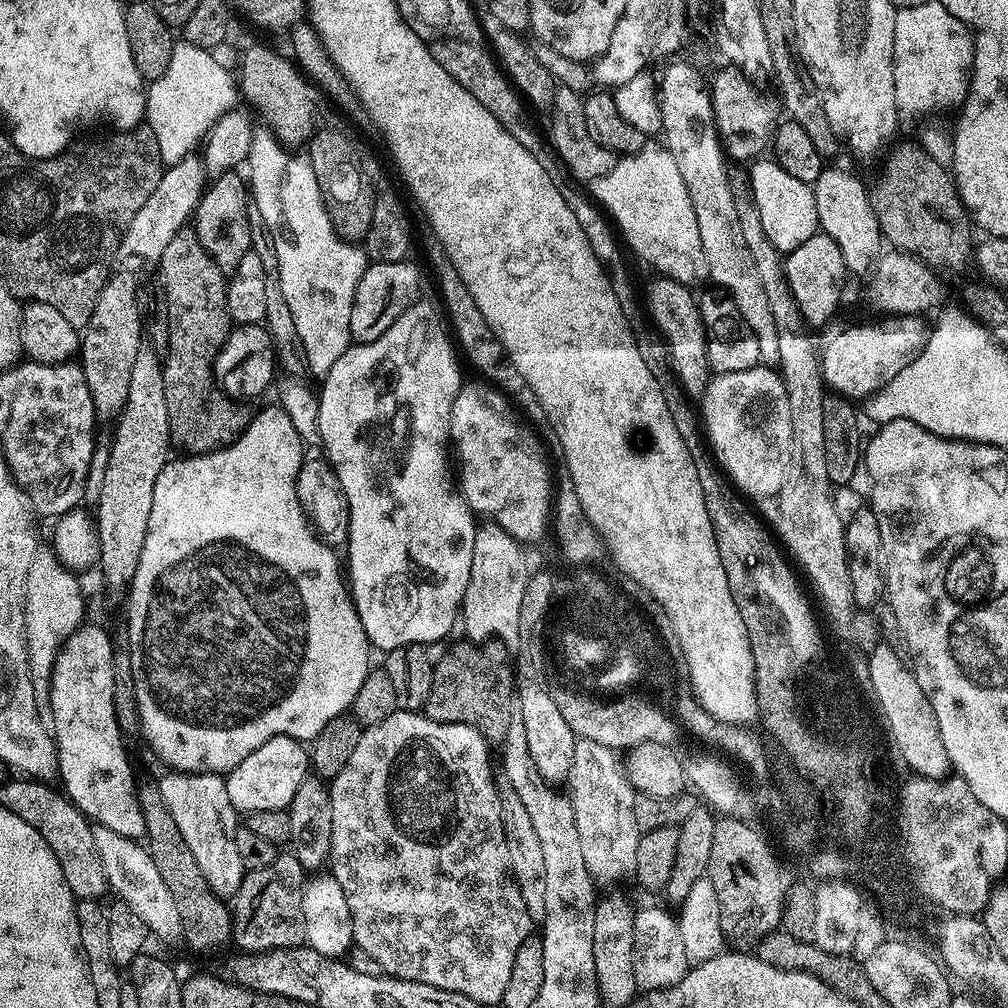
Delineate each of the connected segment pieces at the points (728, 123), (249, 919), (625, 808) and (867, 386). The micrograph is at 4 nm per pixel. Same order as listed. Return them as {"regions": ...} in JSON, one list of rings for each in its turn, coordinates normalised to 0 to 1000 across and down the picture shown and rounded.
{"regions":[[[[719,63],[711,69],[710,76],[704,79],[704,94],[706,96],[706,115],[710,119],[710,129],[714,132],[714,141],[719,152],[723,156],[726,155],[730,159],[749,160],[751,157],[757,156],[763,150],[766,142],[766,134],[770,132],[770,124],[772,116],[770,116],[770,107],[772,111],[772,103],[769,98],[766,99],[762,95],[757,95],[752,88],[749,87],[747,80],[738,74],[726,63]]],[[[291,847],[275,848],[268,859],[260,863],[243,864],[242,873],[228,897],[230,910],[229,936],[235,937],[238,944],[267,944],[273,940],[296,940],[304,934],[304,911],[300,911],[300,887],[304,876],[304,863]]],[[[572,733],[567,764],[562,776],[563,780],[567,780],[565,793],[573,819],[573,835],[577,835],[577,851],[581,851],[581,863],[587,868],[588,874],[595,879],[615,877],[618,873],[626,874],[631,868],[633,835],[637,828],[629,815],[629,792],[633,787],[623,779],[612,743],[596,740],[594,736]]],[[[882,313],[880,315],[873,315],[870,321],[849,321],[846,325],[837,325],[818,345],[815,345],[815,368],[817,371],[817,380],[826,390],[840,393],[846,399],[856,398],[858,395],[868,393],[871,387],[875,387],[875,383],[879,383],[879,379],[883,379],[883,375],[888,375],[895,367],[899,367],[899,363],[903,363],[903,359],[907,359],[907,355],[911,355],[911,351],[915,351],[915,347],[921,338],[921,330],[923,321],[921,321],[916,313],[908,313],[891,313]]]]}

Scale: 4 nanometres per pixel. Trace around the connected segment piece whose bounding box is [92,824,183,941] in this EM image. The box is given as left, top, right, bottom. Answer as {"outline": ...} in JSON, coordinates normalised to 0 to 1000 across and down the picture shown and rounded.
{"outline":[[[91,817],[93,839],[101,851],[103,866],[107,872],[107,880],[113,886],[114,892],[133,903],[147,920],[148,926],[159,933],[178,934],[182,930],[182,917],[173,896],[172,888],[164,873],[157,867],[153,854],[142,836],[125,831],[121,827],[113,827],[100,817]]]}

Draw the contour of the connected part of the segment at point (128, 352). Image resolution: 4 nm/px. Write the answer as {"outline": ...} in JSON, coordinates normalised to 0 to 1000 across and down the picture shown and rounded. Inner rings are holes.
{"outline":[[[121,268],[108,273],[87,324],[81,329],[77,357],[85,371],[85,383],[93,399],[95,416],[99,419],[114,418],[123,408],[125,391],[129,391],[129,363],[133,363],[133,354],[141,344],[141,317],[139,321],[135,282],[136,277]]]}

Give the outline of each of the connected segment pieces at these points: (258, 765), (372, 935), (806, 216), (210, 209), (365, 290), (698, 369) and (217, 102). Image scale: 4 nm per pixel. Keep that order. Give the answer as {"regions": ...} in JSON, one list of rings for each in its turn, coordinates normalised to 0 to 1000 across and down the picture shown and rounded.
{"regions":[[[[273,730],[268,732],[268,736],[260,736],[252,748],[244,748],[244,752],[240,752],[240,756],[225,767],[224,788],[228,788],[228,796],[238,808],[256,804],[283,804],[296,780],[307,770],[307,743],[287,730]]],[[[394,704],[388,706],[379,716],[364,719],[358,725],[351,748],[347,748],[347,753],[343,756],[343,760],[339,760],[336,768],[328,771],[326,788],[327,796],[330,798],[330,833],[327,848],[329,861],[327,861],[327,867],[333,872],[335,879],[339,879],[339,883],[343,887],[343,899],[347,903],[347,911],[349,912],[349,932],[352,939],[363,942],[363,946],[367,946],[367,950],[371,950],[371,954],[375,954],[378,965],[394,968],[396,972],[423,974],[423,978],[435,978],[435,982],[446,982],[450,986],[458,986],[462,990],[470,990],[470,994],[474,994],[478,998],[484,998],[484,996],[495,997],[499,993],[502,986],[502,978],[506,978],[506,962],[510,962],[510,946],[514,946],[514,938],[518,938],[518,935],[522,935],[522,931],[529,928],[530,925],[530,916],[526,911],[521,895],[519,895],[512,872],[508,867],[506,848],[504,848],[502,843],[502,827],[500,826],[501,805],[498,797],[498,786],[497,783],[492,783],[492,778],[488,775],[488,758],[484,755],[484,742],[486,742],[485,735],[481,734],[474,724],[470,724],[466,720],[428,714],[426,710],[421,709],[420,705],[402,706]]],[[[766,157],[751,158],[745,167],[746,172],[742,175],[746,182],[744,197],[752,208],[752,216],[756,216],[756,228],[760,228],[760,236],[764,236],[764,240],[768,240],[776,252],[788,249],[813,225],[812,204],[808,200],[805,186],[780,173],[780,169],[776,169],[776,165],[772,165]]],[[[231,169],[213,176],[202,187],[192,211],[194,235],[200,240],[204,252],[212,256],[212,260],[223,272],[233,270],[236,260],[240,260],[240,252],[250,246],[250,229],[246,219],[248,187],[243,176],[241,179],[238,173],[237,170]]],[[[404,257],[395,260],[366,261],[351,288],[351,304],[347,304],[347,331],[354,341],[366,341],[376,335],[399,311],[418,297],[417,270]]],[[[651,276],[643,286],[643,310],[647,313],[646,320],[650,328],[662,340],[667,367],[675,378],[676,385],[684,394],[694,395],[701,388],[704,376],[702,332],[698,330],[694,303],[691,295],[689,293],[687,295],[687,289],[684,283],[674,282],[671,278]]],[[[172,43],[169,65],[165,65],[165,73],[146,84],[143,100],[145,125],[157,137],[157,153],[161,153],[163,164],[176,163],[189,154],[207,128],[233,108],[234,99],[236,83],[231,72],[216,65],[207,49]]]]}

